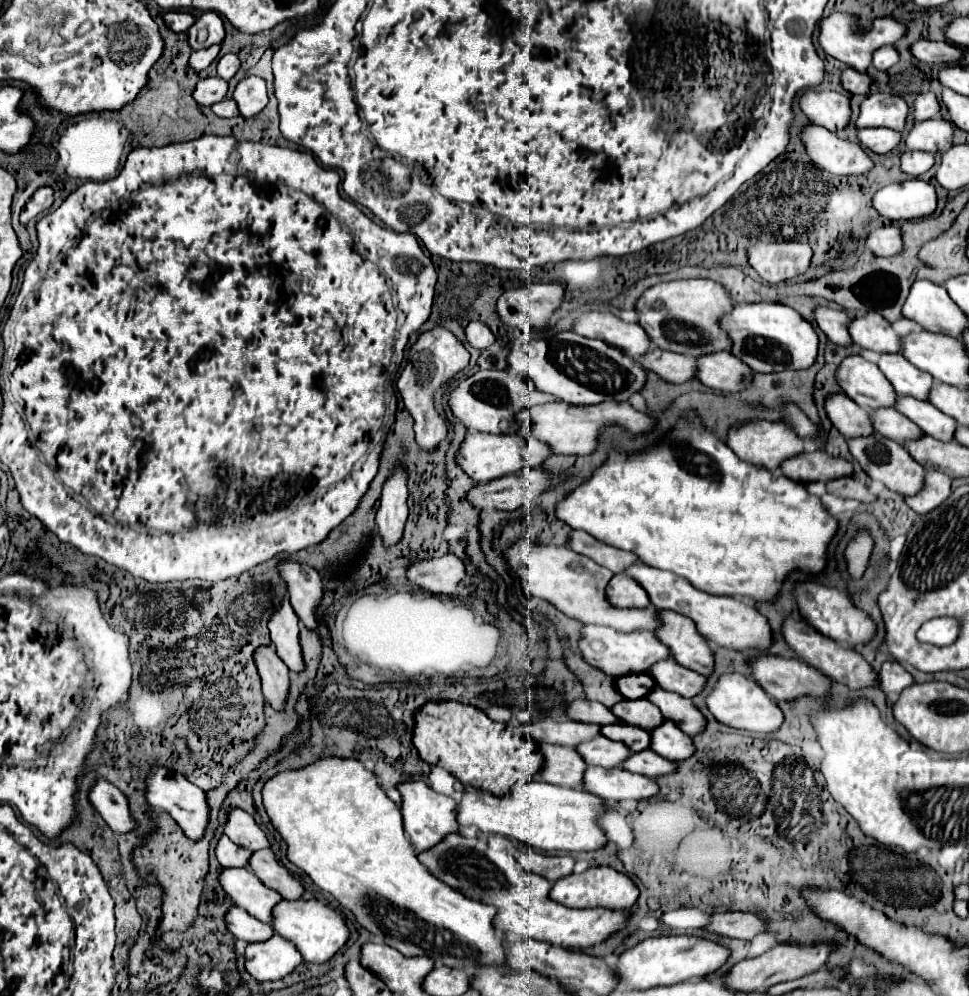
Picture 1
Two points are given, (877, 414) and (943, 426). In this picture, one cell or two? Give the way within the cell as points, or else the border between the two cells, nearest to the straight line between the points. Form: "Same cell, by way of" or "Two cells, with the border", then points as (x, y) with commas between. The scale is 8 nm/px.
Two cells, with the border (894, 406), (900, 413), (902, 413), (902, 415), (908, 417), (910, 421), (913, 421), (918, 427), (920, 427), (920, 429), (923, 431), (923, 434)

